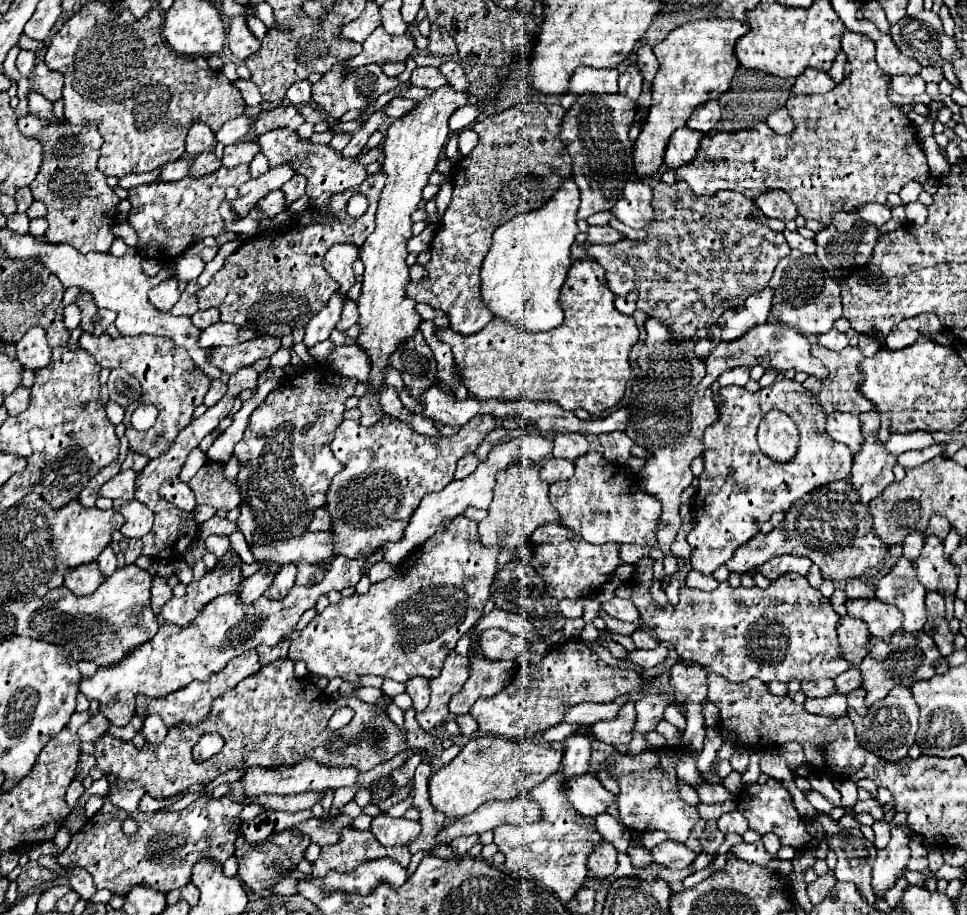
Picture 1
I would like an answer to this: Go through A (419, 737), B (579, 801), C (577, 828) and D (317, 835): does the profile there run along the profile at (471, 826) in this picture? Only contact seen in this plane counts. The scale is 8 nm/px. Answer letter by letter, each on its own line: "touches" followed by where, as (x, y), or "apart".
A: apart
B: apart
C: touches (526, 823)
D: apart

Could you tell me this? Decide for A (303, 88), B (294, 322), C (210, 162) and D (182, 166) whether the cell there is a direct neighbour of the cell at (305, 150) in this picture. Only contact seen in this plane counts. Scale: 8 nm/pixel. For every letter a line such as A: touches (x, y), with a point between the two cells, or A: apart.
A: apart
B: touches (338, 192)
C: apart
D: apart

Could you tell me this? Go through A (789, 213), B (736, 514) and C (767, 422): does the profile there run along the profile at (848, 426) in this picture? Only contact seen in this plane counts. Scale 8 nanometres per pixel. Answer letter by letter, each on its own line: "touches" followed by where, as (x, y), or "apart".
A: apart
B: touches (833, 438)
C: apart

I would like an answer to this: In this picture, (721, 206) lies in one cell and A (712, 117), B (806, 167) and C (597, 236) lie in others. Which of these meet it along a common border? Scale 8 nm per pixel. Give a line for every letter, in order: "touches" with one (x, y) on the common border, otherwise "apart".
A: apart
B: touches (715, 192)
C: touches (606, 243)

